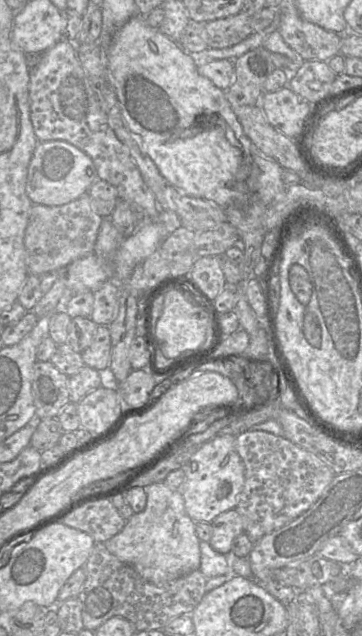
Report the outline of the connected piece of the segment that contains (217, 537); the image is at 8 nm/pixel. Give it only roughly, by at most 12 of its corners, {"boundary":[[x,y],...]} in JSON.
{"boundary":[[230,509],[214,518],[208,543],[223,555],[244,533],[242,516]]}

